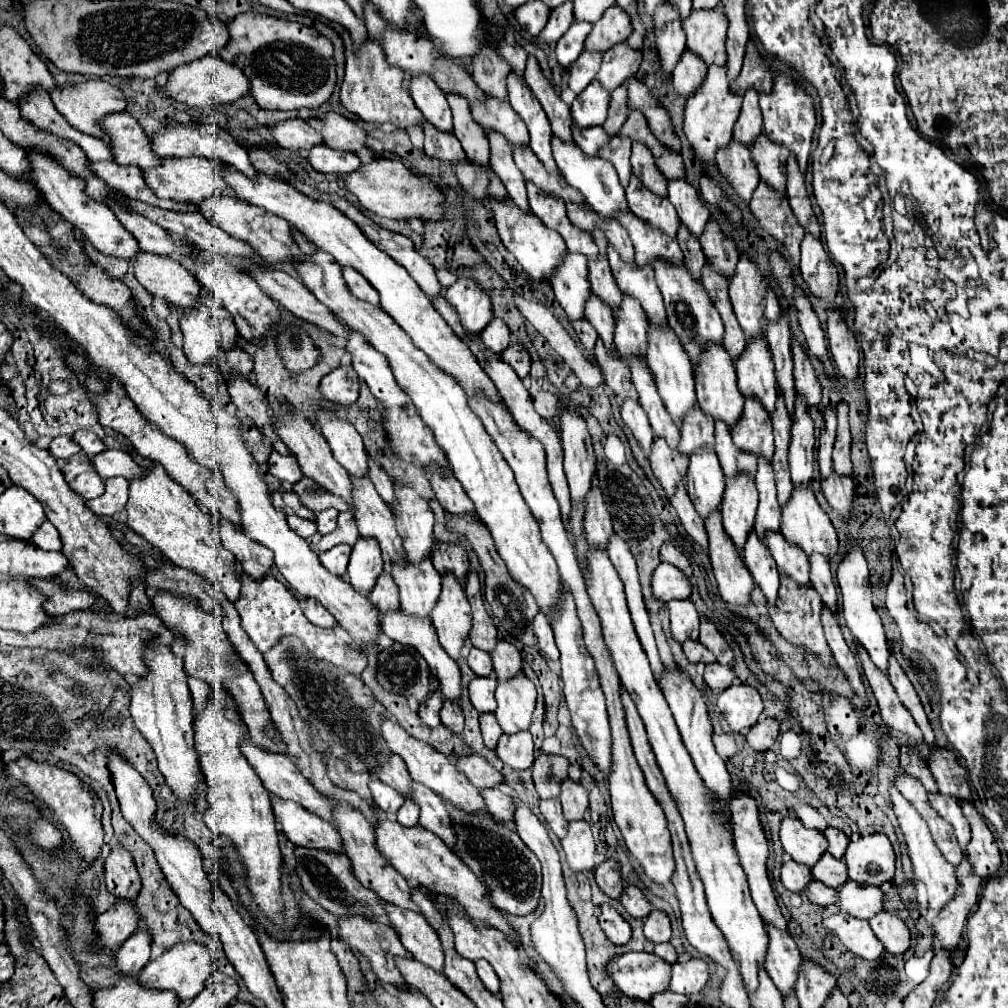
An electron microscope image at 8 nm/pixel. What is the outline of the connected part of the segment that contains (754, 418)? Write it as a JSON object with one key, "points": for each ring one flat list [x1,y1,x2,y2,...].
{"points":[[745,397,745,407,741,413,741,419,731,429,733,443,741,449,749,449,755,455,773,457,773,429,771,429,771,417,761,405,761,401,755,401,753,397]]}

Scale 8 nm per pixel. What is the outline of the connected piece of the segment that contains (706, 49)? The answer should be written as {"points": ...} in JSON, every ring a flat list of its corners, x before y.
{"points":[[719,5,715,9,693,9,683,27,689,49,701,55,707,63,725,65,725,37,729,21]]}

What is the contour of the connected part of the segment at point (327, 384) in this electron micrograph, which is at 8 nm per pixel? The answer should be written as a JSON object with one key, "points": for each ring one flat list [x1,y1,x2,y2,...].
{"points":[[337,367,331,373,327,373,321,381,321,393,327,401,351,405,357,401,359,395,359,377,355,369,349,367]]}

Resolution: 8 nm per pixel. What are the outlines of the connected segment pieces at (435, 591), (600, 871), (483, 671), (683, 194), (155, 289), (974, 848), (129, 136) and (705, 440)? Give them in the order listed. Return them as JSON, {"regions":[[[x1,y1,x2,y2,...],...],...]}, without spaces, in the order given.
{"regions":[[[425,557,419,565,405,559,403,565,391,565,389,573,399,587,401,609,409,615,429,617,441,593,441,575,433,569,431,559]],[[607,859,595,869,595,877,599,887,613,899,619,899,623,893,623,877,621,877,621,865,615,859]],[[471,647,467,663,475,671,475,675,479,675,479,677,491,677,493,675,491,655,485,653,485,651,481,651,481,649,477,649,477,647]],[[673,179,669,181,669,201,677,209,677,215,685,227,695,233,697,237,703,233,703,227,709,219,709,207,699,197,697,189,685,181,685,179]],[[139,251,131,261,137,281,155,297,163,297,181,309,191,309,197,303,201,287,189,269,171,257]],[[971,801,961,803,961,807,971,823,971,841,967,847,967,857,973,863,973,869,979,877,993,877,997,875,997,869,1001,865,1001,855,995,837]],[[129,113,105,115,99,121,99,127,109,137,113,161,121,165,137,165,139,169,147,169,157,165,157,161,161,159,153,153,147,133]],[[697,405,687,411,679,431,681,431,679,449,685,455,691,455,695,447,713,445,713,417,709,413,703,413]]]}

